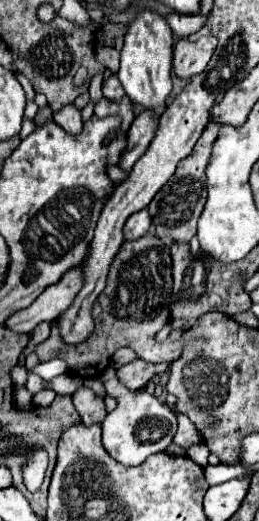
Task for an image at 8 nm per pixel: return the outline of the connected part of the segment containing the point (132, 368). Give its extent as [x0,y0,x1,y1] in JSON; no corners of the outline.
[117,359,169,389]

